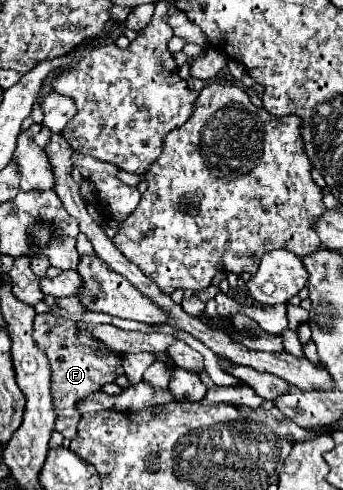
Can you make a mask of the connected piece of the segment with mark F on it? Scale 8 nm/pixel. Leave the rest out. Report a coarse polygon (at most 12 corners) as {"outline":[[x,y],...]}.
{"outline":[[38,314],[34,340],[52,368],[58,432],[74,438],[78,402],[124,374],[102,340]]}

